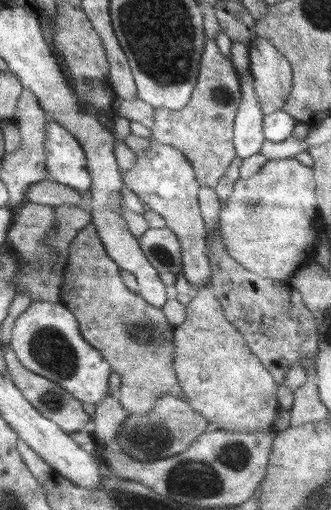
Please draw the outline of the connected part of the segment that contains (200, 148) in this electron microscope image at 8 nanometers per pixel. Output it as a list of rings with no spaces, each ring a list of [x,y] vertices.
[[[206,37],[199,75],[190,100],[183,109],[154,108],[152,137],[161,144],[179,150],[193,167],[200,187],[215,187],[235,159],[233,147],[233,121],[241,99],[240,75],[232,58],[225,58],[217,44]]]

